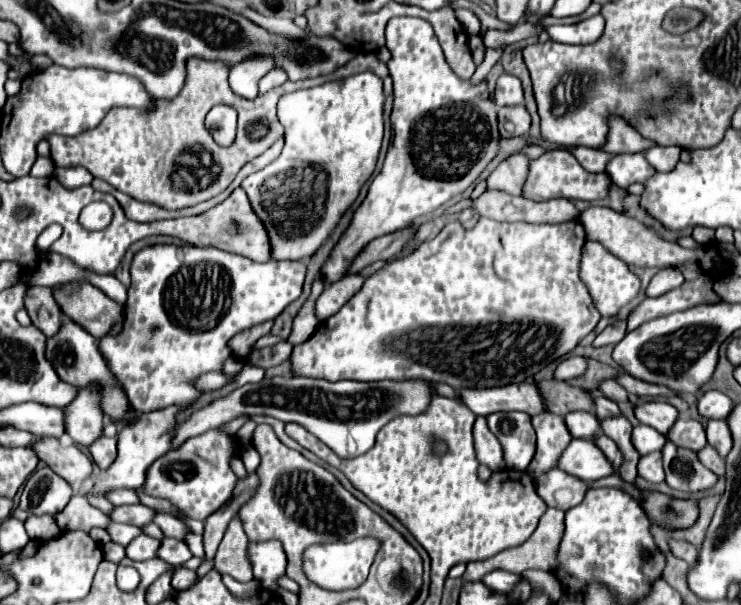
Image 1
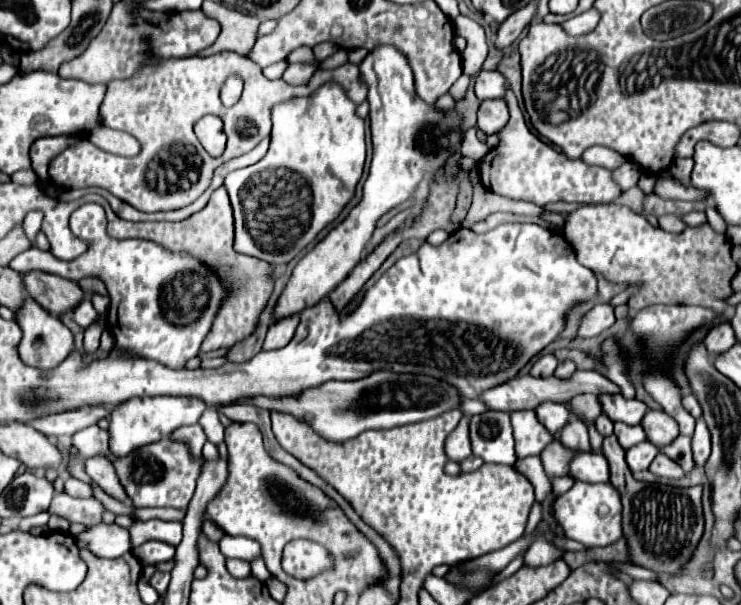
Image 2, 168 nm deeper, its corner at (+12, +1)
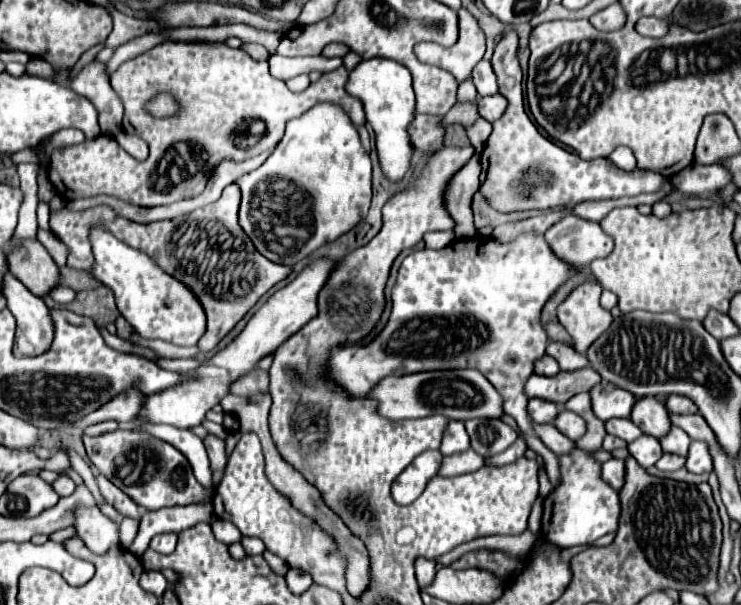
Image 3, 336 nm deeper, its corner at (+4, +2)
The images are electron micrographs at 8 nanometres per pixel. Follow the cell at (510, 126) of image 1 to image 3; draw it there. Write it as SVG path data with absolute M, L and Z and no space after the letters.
M494 94L494 96L484 96L484 98L478 98L478 112L480 116L484 116L488 122L494 122L498 120L504 110L506 110L506 98L502 94Z

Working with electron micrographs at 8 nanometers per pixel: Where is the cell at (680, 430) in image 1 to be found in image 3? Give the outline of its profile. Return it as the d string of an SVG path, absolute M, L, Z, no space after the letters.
M654 396L640 398L636 402L636 406L632 406L630 420L636 422L636 426L640 426L640 430L644 430L644 434L650 434L654 438L666 436L672 426L666 406L660 400L656 400Z

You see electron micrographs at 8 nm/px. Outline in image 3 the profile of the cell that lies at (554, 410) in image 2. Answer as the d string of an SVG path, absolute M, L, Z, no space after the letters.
M530 398L528 400L528 416L536 422L536 424L548 424L554 422L556 414L558 414L558 406L548 402L548 400L538 400L538 398Z

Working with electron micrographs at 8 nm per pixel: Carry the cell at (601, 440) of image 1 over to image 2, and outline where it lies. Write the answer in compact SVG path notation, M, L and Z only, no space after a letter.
M570 419L560 433L560 443L572 451L592 451L588 429L580 419Z

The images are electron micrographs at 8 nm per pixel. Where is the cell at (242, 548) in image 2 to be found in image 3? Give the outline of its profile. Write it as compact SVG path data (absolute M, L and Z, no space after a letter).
M216 520L216 524L212 522L212 530L216 532L216 538L224 544L232 544L232 542L240 542L242 534L240 530L236 530L236 526L232 526L232 522L228 520Z

